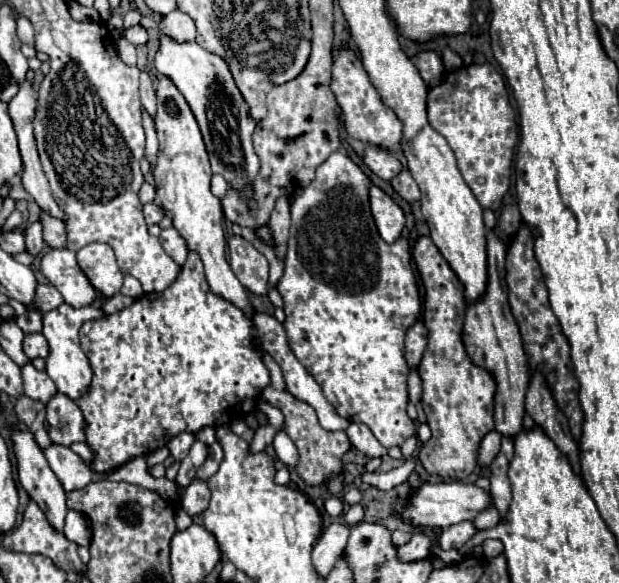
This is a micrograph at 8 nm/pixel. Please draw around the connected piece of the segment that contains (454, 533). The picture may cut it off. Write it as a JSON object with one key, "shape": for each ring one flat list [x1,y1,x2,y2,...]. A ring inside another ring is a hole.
{"shape":[[459,522,459,524,453,524,449,528,445,528,437,540,437,546,441,550,459,550,467,540,471,540,475,536,475,526,473,522]]}

